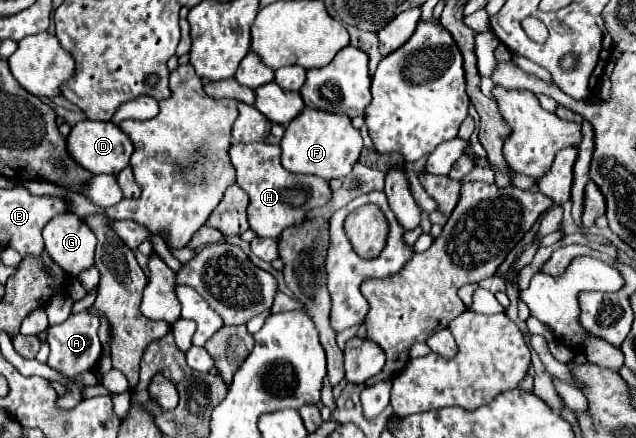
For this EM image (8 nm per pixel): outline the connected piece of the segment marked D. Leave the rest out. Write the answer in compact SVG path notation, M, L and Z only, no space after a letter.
M83 120L71 128L67 136L67 152L79 166L89 170L91 174L117 174L129 166L129 158L133 154L133 144L125 132L113 122L99 122L99 120Z

